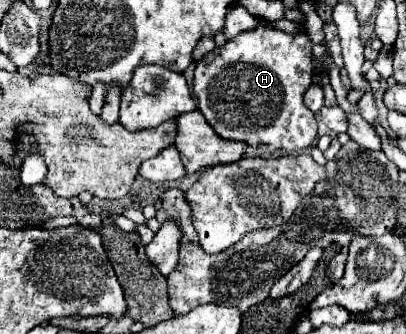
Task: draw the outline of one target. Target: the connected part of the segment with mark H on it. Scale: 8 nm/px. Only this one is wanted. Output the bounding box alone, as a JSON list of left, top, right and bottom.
[192,26,318,154]

